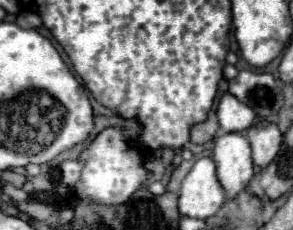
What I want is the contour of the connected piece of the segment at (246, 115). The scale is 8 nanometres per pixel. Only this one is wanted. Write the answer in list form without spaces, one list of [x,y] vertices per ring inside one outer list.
[[[226,93],[220,99],[218,121],[220,121],[220,129],[224,133],[228,133],[228,131],[246,131],[248,127],[252,127],[254,119],[256,119],[256,113],[250,107],[244,107],[244,103],[240,103],[234,95]]]

